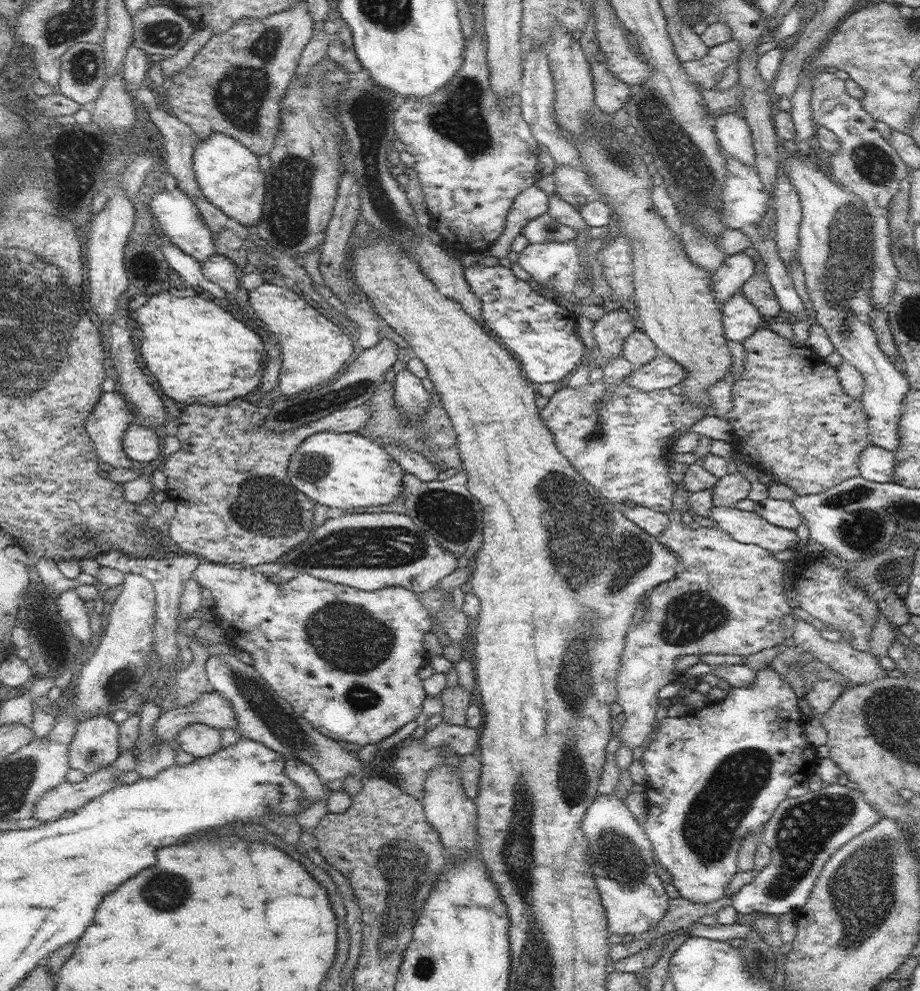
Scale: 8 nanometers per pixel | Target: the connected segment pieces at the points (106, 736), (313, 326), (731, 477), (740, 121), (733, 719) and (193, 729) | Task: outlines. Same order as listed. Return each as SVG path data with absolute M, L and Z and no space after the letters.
M92 715L76 725L74 739L68 747L69 766L82 770L88 775L107 767L120 756L119 724L111 717Z
M264 282L247 293L255 314L258 314L273 339L281 346L282 365L278 387L283 394L294 395L322 382L330 382L344 370L354 346L348 334L340 330L332 317L310 305L285 282Z
M731 470L713 486L713 506L734 507L736 502L748 496L750 487L751 483L746 479L746 474Z
M723 115L713 122L715 135L721 148L730 156L742 160L746 166L755 166L755 148L751 129L744 117Z
M762 669L757 672L754 685L748 687L731 686L725 698L712 702L710 706L706 706L702 710L688 713L684 717L674 716L674 718L670 718L668 716L668 718L664 718L645 745L645 751L640 760L646 775L648 775L645 794L650 807L643 827L648 840L654 846L657 861L664 868L667 868L667 871L670 873L670 880L672 880L671 884L680 892L682 898L688 898L688 900L696 903L712 903L714 900L726 897L726 888L728 888L728 884L734 878L734 874L738 872L738 853L744 840L748 836L752 836L752 832L758 832L762 824L767 824L780 802L783 802L788 796L788 790L792 786L807 781L810 775L817 772L820 759L816 753L816 747L808 742L806 735L804 735L805 718L800 716L798 702L798 696L796 696L790 684L780 678L777 670Z
M194 722L179 732L178 742L184 752L195 758L207 757L221 748L222 731L202 722Z

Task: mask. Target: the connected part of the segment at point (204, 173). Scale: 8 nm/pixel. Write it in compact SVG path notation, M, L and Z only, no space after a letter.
M214 131L206 139L199 139L194 145L193 169L204 198L218 207L226 218L233 218L240 224L250 228L255 228L256 221L263 218L265 172L260 170L258 157L257 154L254 154L247 146L238 142L235 138L218 131Z

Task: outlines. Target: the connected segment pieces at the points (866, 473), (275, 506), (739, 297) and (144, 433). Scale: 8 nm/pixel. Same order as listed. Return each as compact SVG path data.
M871 444L862 450L859 475L872 482L888 483L894 480L896 455L891 450L886 450Z
M240 397L228 401L224 405L208 405L194 403L186 406L186 410L182 410L180 418L178 418L178 432L176 437L180 441L182 447L180 450L168 455L163 462L163 473L166 476L166 482L168 482L168 499L176 502L176 515L169 520L165 527L165 535L168 539L178 545L184 552L189 552L196 557L202 558L202 560L211 561L214 563L221 563L229 565L233 563L242 563L244 566L253 567L264 563L276 563L279 559L290 550L293 550L296 546L300 545L304 540L307 540L312 534L312 514L314 514L314 504L310 502L304 493L300 492L296 486L292 486L288 480L288 465L292 455L296 452L296 447L300 446L300 443L306 439L306 437L316 434L320 431L334 431L336 433L353 433L360 432L366 426L366 422L370 419L370 403L366 402L360 406L352 407L349 409L339 410L332 412L324 418L310 422L310 424L304 424L300 428L292 428L292 430L284 430L284 432L268 432L264 430L264 411L258 408L255 404L242 400Z
M739 289L730 300L722 306L723 308L723 328L727 340L743 342L760 332L759 325L762 322L762 314L754 306L744 292Z
M132 422L124 433L124 452L137 467L148 464L162 456L160 452L160 446L163 446L162 437L162 432Z

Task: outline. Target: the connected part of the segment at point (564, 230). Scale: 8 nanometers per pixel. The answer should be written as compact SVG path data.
M548 211L528 221L522 227L521 234L528 239L529 244L568 242L568 240L574 240L578 237L578 232L574 228L558 222Z

